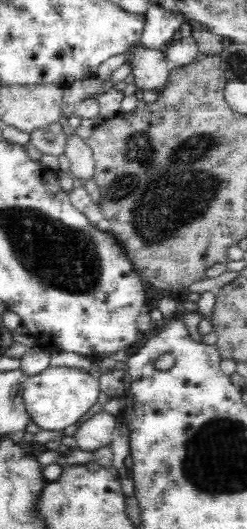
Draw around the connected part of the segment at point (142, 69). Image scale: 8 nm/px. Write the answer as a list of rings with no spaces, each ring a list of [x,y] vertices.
[[[139,44],[130,46],[126,53],[126,60],[131,60],[133,66],[130,81],[136,84],[139,93],[155,90],[159,96],[169,80],[171,67],[166,55],[159,50],[143,49]]]

